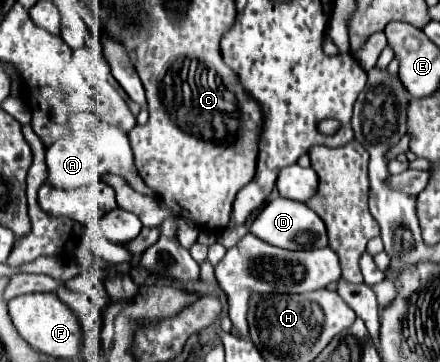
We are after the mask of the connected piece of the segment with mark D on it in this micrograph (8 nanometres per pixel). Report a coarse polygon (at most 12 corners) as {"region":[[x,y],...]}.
{"region":[[303,202],[265,204],[251,232],[287,250],[327,246],[323,220]]}

